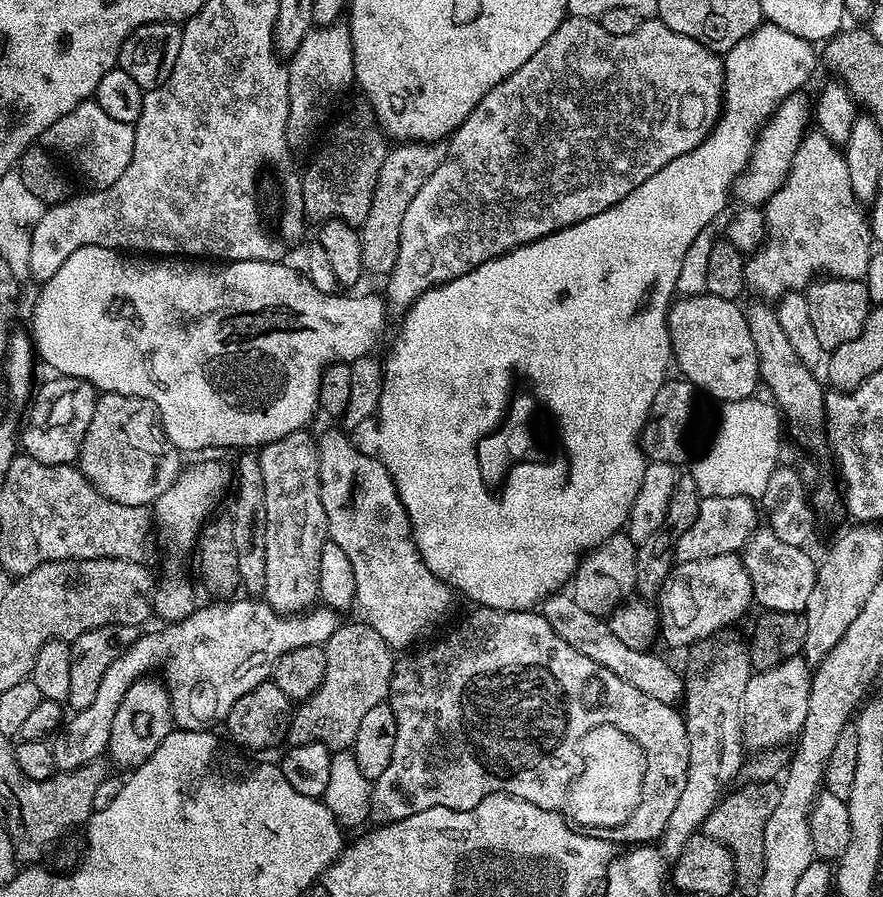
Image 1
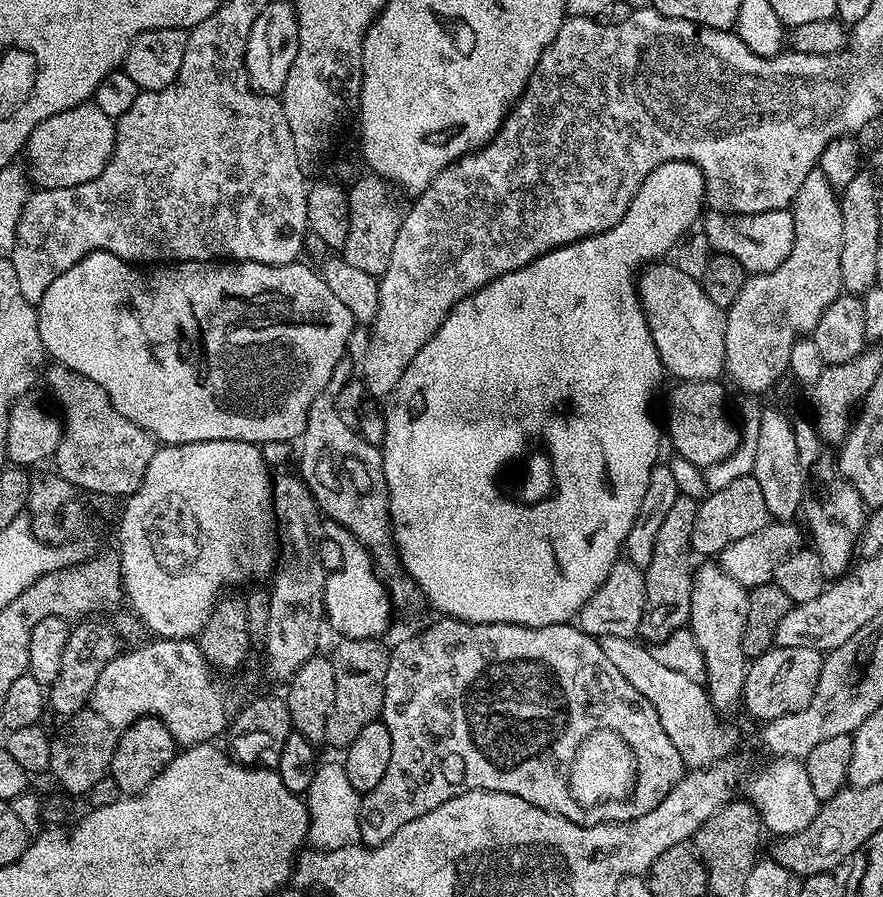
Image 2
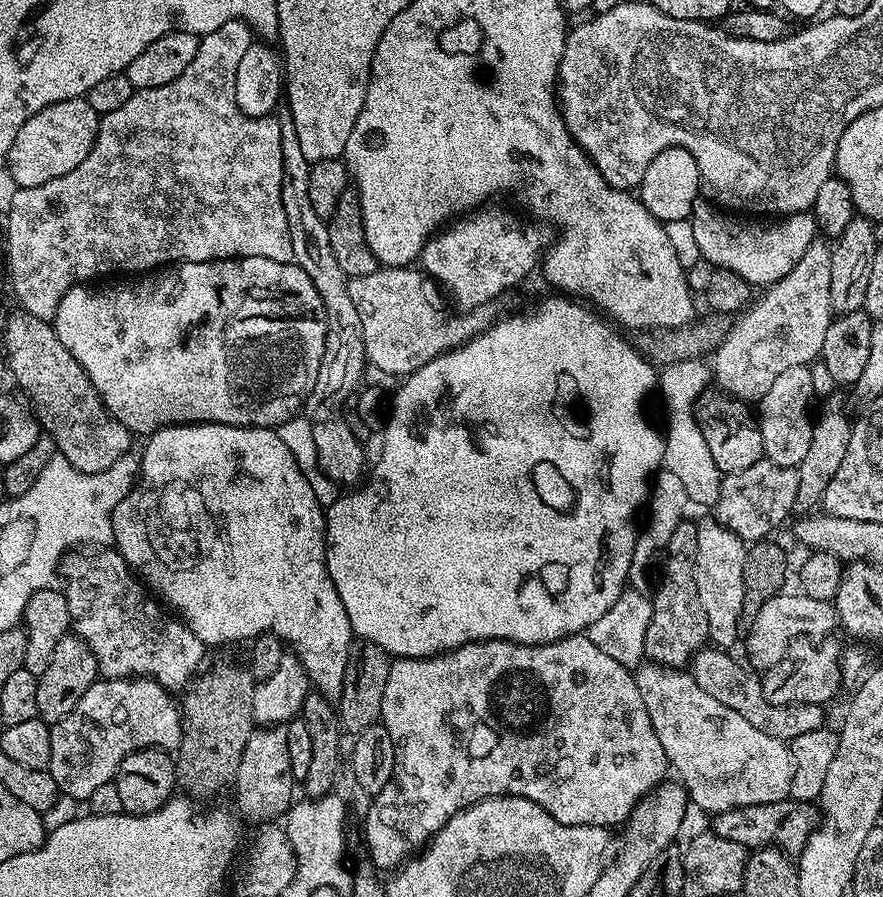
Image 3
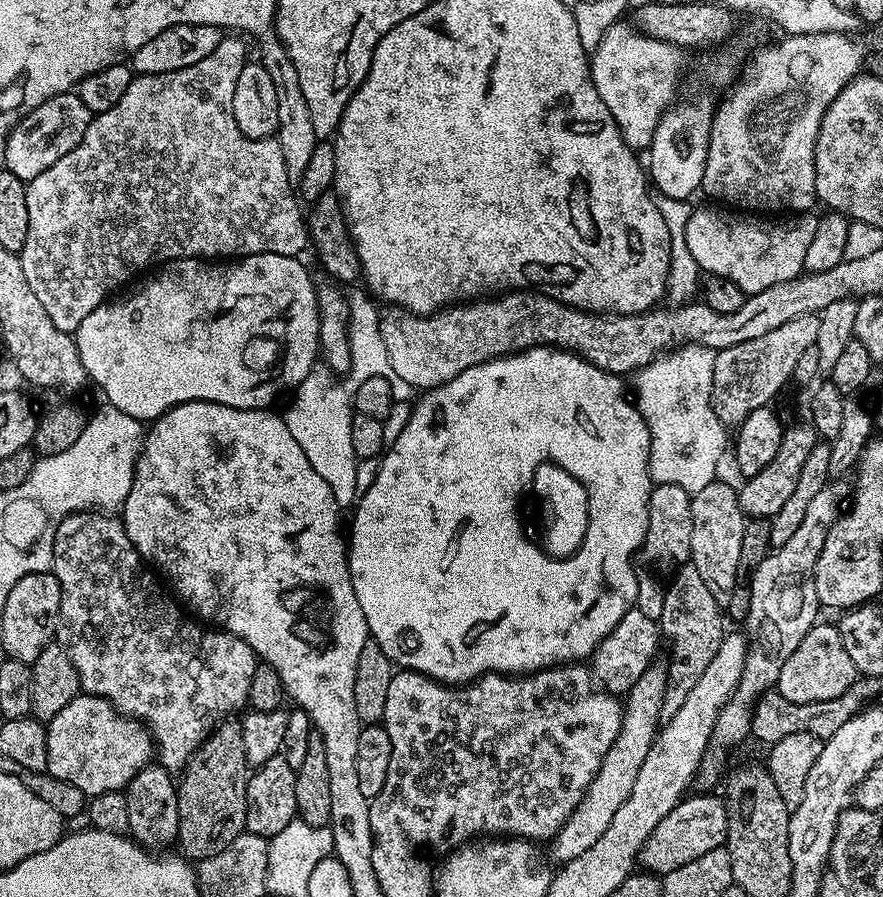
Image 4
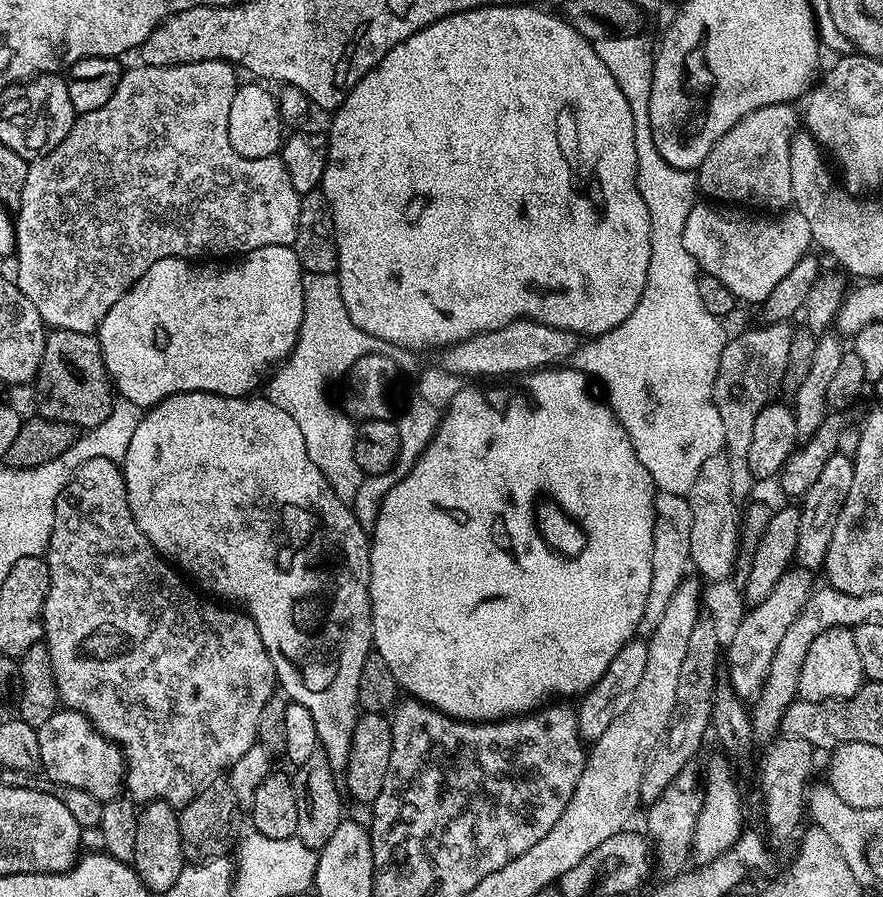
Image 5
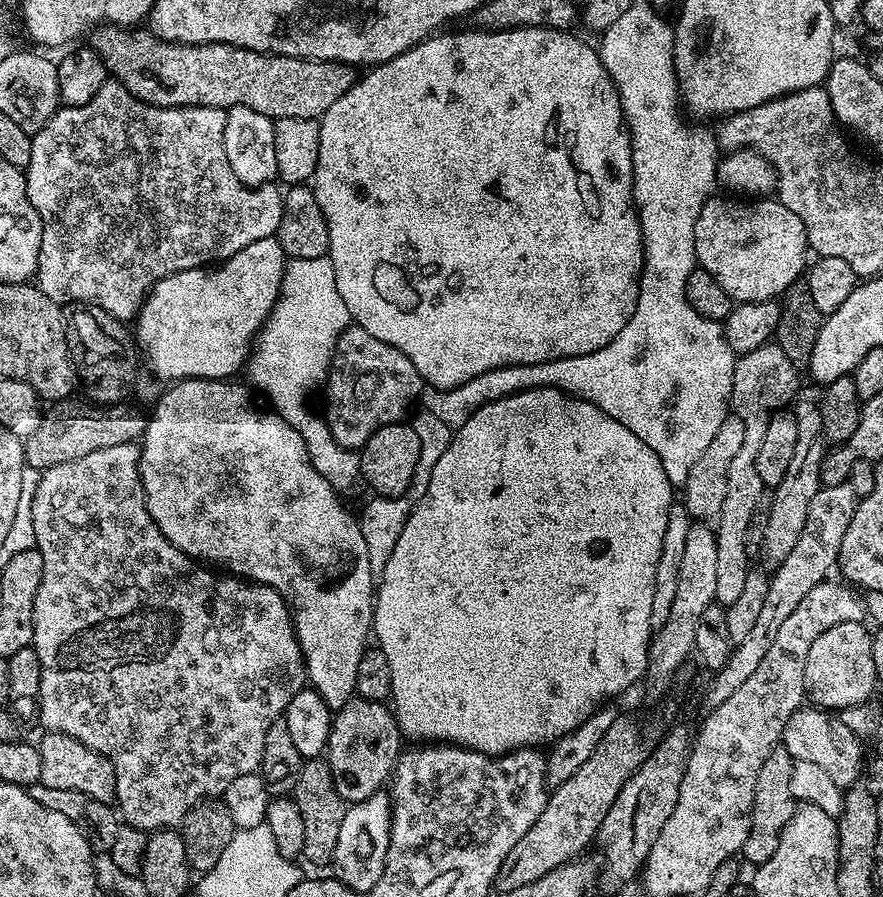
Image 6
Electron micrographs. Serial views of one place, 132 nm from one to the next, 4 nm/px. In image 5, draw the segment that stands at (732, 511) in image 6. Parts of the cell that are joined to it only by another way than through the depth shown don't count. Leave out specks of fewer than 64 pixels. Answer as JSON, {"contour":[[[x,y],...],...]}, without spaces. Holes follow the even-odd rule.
{"contour":[[[788,322],[759,327],[740,332],[725,343],[712,391],[712,401],[722,418],[724,447],[730,462],[730,490],[737,502],[747,501],[754,487],[748,465],[754,422],[758,414],[762,414],[762,410],[777,399],[782,374],[786,374],[786,354],[790,354],[790,338],[794,331],[793,325]]]}

